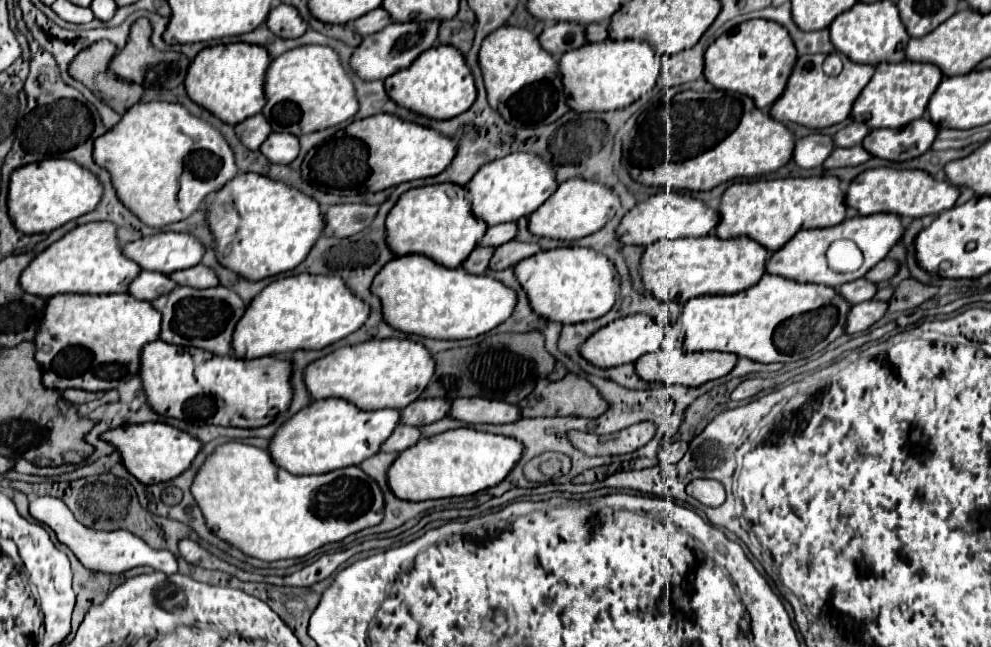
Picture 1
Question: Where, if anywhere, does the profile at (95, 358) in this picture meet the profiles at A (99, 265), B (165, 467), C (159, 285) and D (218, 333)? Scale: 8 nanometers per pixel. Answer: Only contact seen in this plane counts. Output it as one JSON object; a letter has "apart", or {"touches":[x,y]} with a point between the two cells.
{"A":{"touches":[87,293]},"B":"apart","C":{"touches":[138,299]},"D":{"touches":[161,318]}}

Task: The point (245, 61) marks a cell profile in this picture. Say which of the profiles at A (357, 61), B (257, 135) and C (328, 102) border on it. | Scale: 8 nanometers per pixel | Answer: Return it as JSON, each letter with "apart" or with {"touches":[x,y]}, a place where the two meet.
{"A":"apart","B":{"touches":[247,119]},"C":{"touches":[264,86]}}

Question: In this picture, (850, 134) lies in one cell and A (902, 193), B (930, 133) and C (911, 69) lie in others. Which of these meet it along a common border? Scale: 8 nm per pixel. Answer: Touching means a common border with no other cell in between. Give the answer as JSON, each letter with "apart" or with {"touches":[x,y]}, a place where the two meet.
{"A":"apart","B":{"touches":[866,136]},"C":{"touches":[864,123]}}

